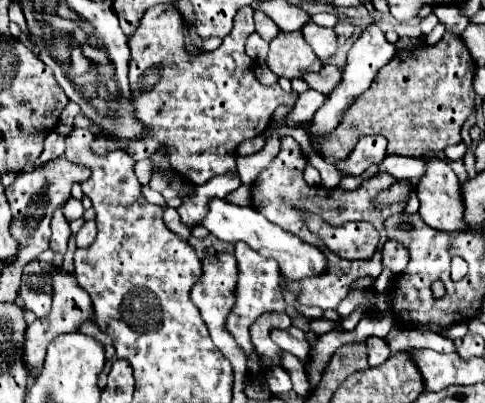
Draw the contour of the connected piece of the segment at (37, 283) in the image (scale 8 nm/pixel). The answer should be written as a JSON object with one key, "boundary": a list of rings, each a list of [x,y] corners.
{"boundary":[[[32,260],[32,264],[24,268],[18,298],[24,308],[34,312],[38,318],[48,316],[52,308],[52,278],[42,262]]]}

